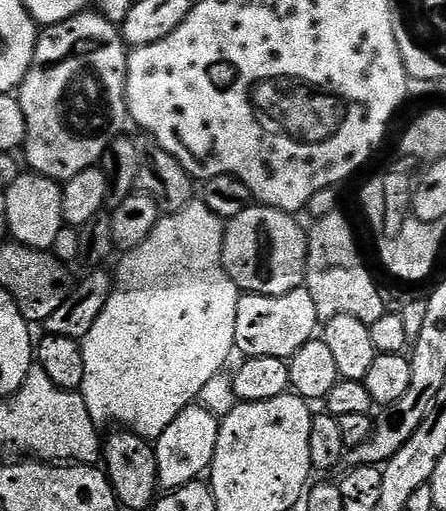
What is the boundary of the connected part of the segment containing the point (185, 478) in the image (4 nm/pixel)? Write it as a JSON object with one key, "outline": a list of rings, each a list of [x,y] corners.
{"outline":[[[192,404],[183,409],[169,428],[154,439],[155,459],[157,460],[157,476],[160,487],[170,492],[194,482],[200,476],[206,475],[211,469],[211,461],[217,448],[220,419],[203,406]]]}

